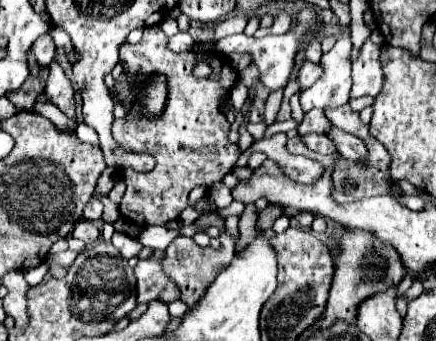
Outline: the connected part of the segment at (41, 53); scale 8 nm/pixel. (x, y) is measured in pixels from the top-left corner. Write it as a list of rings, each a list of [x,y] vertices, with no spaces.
[[[50,34],[40,36],[32,44],[32,48],[34,48],[34,54],[38,58],[38,64],[42,64],[42,66],[48,66],[54,60],[54,56],[56,56],[56,46],[54,46],[54,40],[52,40]]]

